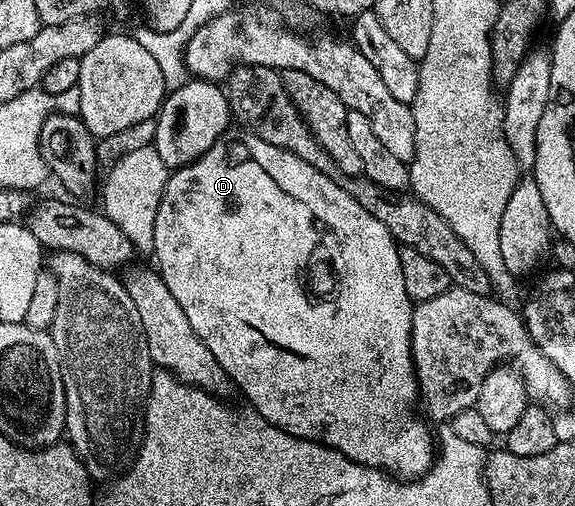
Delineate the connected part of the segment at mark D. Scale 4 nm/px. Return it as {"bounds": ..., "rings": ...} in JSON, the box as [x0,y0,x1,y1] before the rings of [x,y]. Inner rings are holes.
{"bounds":[154,133,434,480],"rings":[[[232,133],[223,134],[204,155],[188,166],[169,173],[164,195],[158,204],[157,219],[154,220],[154,258],[161,280],[166,288],[170,288],[174,300],[178,300],[182,312],[186,312],[186,320],[190,320],[190,328],[194,328],[198,340],[210,348],[220,367],[228,373],[233,387],[248,397],[259,417],[295,438],[332,446],[364,466],[372,466],[404,480],[419,479],[421,474],[432,469],[434,434],[428,431],[429,423],[412,411],[412,405],[416,406],[418,402],[411,352],[414,303],[410,296],[406,296],[406,284],[402,281],[400,246],[386,224],[382,224],[382,220],[374,220],[374,216],[370,216],[370,212],[366,212],[350,192],[343,190],[339,182],[318,172],[318,168],[306,164],[306,160],[282,148],[274,148],[274,144],[266,144],[266,140],[256,134]]]}

